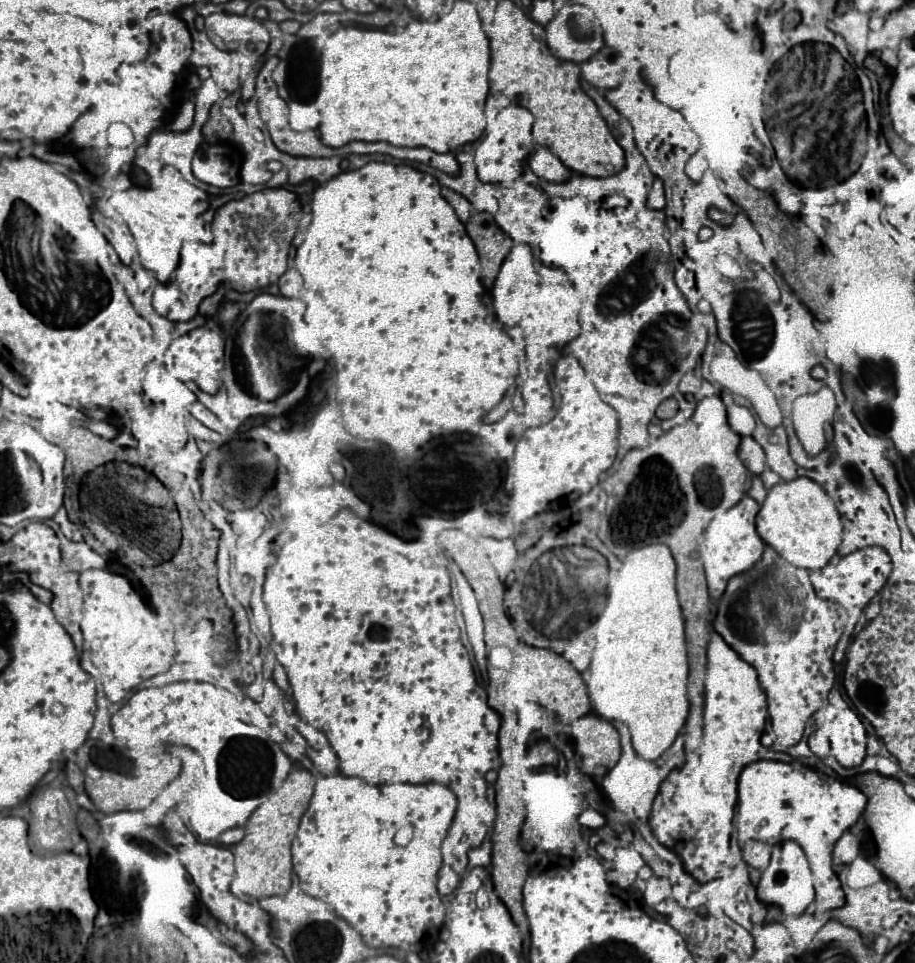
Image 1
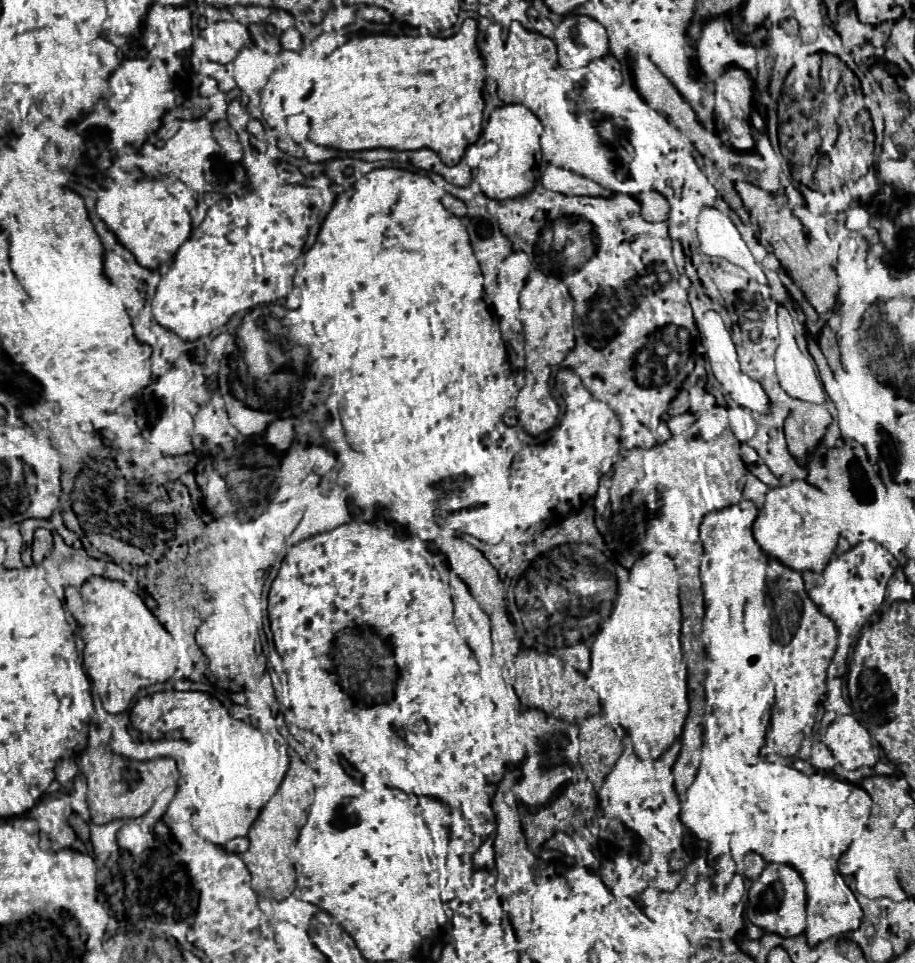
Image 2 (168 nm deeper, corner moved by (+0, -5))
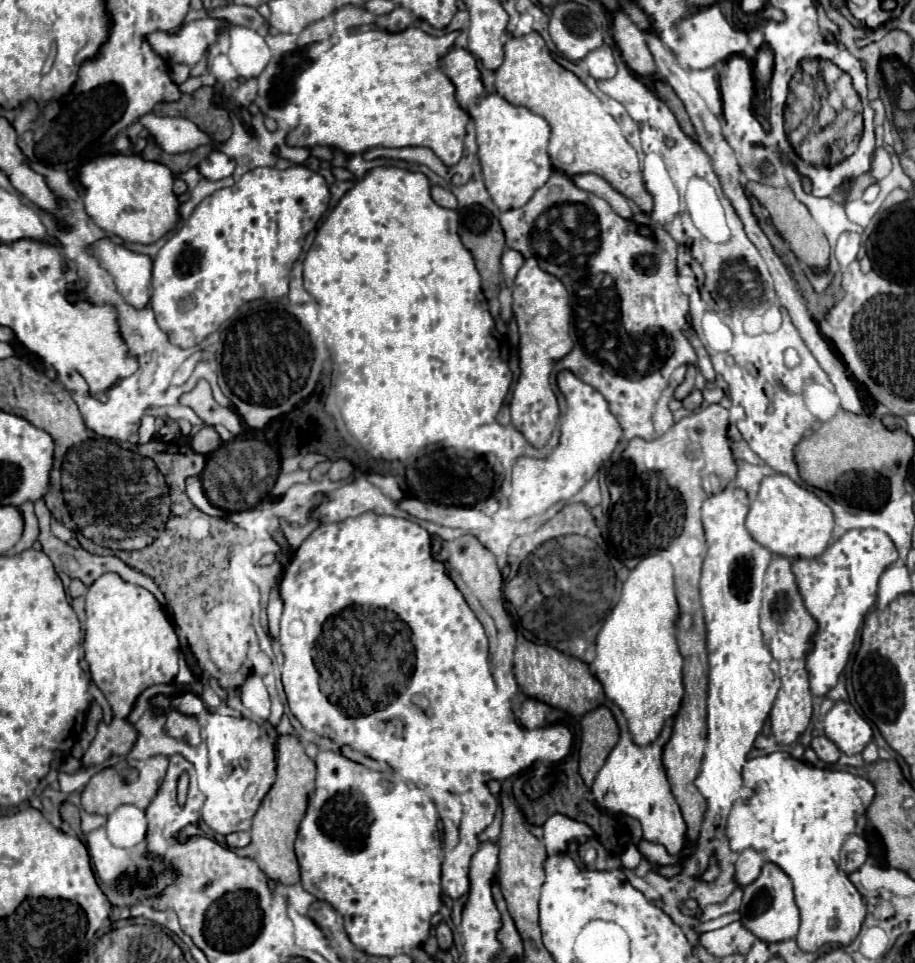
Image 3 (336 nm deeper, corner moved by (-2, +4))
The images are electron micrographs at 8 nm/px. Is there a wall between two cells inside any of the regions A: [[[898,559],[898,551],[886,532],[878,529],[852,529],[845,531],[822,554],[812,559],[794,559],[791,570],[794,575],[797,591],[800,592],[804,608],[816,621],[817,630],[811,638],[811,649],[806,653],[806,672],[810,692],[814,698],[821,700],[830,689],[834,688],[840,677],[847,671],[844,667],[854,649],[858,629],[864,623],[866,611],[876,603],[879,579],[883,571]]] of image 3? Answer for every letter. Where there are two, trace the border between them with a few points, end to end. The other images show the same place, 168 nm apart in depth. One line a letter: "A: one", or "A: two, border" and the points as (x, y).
A: one

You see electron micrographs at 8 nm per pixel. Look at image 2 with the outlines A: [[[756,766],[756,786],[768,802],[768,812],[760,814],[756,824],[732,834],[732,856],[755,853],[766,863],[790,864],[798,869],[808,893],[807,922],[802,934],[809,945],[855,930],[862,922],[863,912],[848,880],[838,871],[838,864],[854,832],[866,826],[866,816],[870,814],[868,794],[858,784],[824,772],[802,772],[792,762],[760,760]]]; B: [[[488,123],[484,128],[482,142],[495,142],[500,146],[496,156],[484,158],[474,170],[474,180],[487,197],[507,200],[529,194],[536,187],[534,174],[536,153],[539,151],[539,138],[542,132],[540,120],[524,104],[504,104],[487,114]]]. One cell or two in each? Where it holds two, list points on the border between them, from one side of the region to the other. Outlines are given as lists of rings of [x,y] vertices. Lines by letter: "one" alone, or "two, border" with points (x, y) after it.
A: one
B: one

